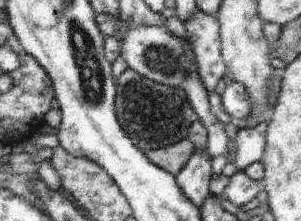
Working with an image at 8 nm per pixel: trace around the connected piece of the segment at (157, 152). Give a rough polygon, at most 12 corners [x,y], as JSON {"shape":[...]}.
{"shape":[[186,139],[169,148],[147,150],[155,164],[177,177],[195,150]]}

